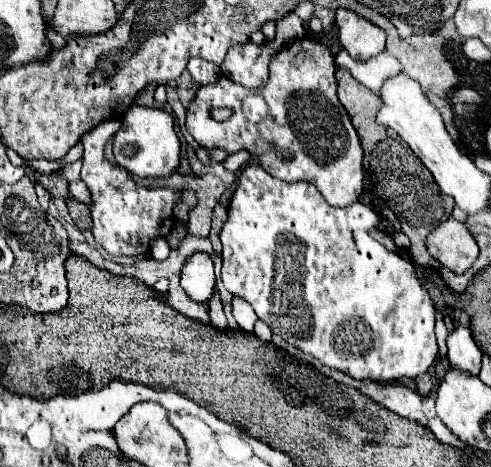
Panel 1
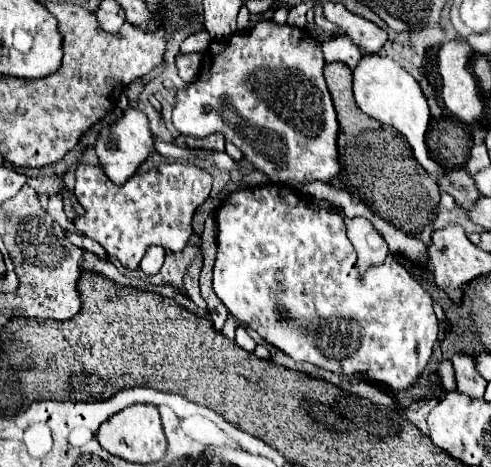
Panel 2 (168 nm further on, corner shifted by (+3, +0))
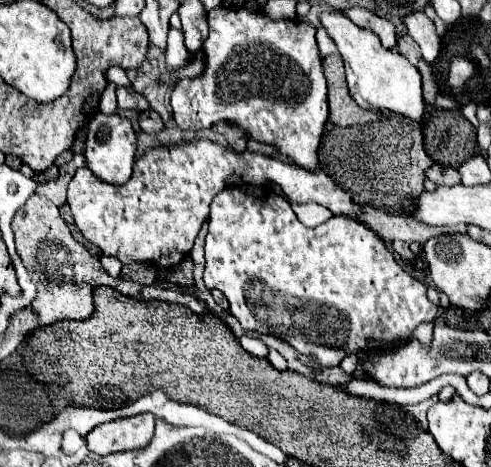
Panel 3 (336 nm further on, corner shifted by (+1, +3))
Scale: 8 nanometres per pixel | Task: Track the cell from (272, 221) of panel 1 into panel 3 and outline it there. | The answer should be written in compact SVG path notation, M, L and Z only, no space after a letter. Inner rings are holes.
M238 185L238 187L228 187L222 193L218 193L210 205L210 229L206 235L206 269L204 269L204 283L208 289L220 289L228 303L230 303L230 313L240 321L240 325L246 331L256 331L256 333L266 333L266 335L274 335L280 337L282 341L286 341L288 345L292 345L298 353L326 365L326 367L338 367L344 357L348 355L366 355L370 349L386 349L386 347L396 347L400 343L406 343L416 325L422 321L434 321L436 313L438 313L438 305L432 303L426 295L426 285L420 283L418 279L414 279L410 273L406 273L394 259L392 251L386 247L386 243L364 223L360 223L354 217L344 217L344 215L336 215L332 219L328 219L326 223L322 223L316 229L310 229L306 225L302 225L292 209L292 205L288 203L286 197L278 195L276 191L272 191L270 187L264 185Z

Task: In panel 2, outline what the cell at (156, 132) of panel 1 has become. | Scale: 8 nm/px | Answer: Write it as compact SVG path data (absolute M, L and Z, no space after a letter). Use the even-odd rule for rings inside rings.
M128 108L116 122L112 122L100 130L98 140L94 144L94 150L100 160L102 170L108 174L108 178L114 180L114 184L122 186L138 170L138 166L148 158L148 154L154 152L154 142L152 142L148 118L140 110Z

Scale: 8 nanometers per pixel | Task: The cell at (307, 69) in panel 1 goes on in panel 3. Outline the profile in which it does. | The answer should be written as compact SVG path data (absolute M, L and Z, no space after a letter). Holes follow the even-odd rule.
M216 7L208 11L210 35L204 41L204 71L196 79L182 79L172 91L172 115L180 129L206 129L214 123L226 121L242 127L248 137L272 145L278 153L294 165L316 171L318 147L328 121L328 85L322 71L322 57L316 43L316 29L312 25L294 21L270 21L266 13L250 9Z

